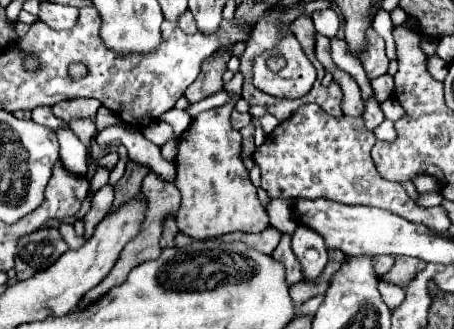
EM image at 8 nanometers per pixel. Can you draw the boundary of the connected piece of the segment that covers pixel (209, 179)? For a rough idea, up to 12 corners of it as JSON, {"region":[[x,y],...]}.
{"region":[[233,102],[179,136],[179,230],[261,232]]}

